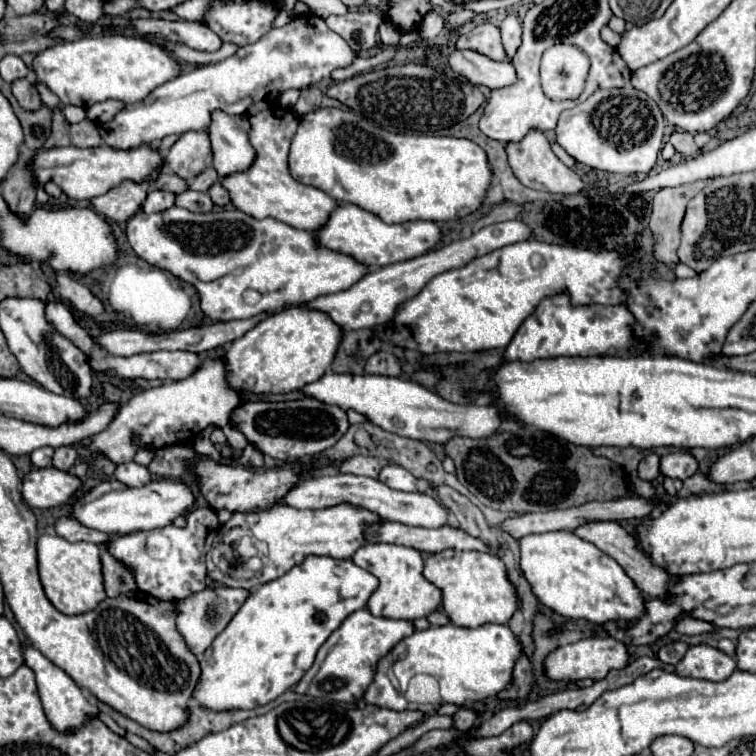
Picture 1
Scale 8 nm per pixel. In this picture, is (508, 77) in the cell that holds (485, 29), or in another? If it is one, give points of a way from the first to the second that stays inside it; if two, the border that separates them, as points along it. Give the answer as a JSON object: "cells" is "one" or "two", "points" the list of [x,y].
{"cells":"two","points":[[456,47],[458,50],[476,51],[477,53],[481,53],[481,55],[486,55],[487,57],[494,59],[495,61],[501,62],[506,60]]}

